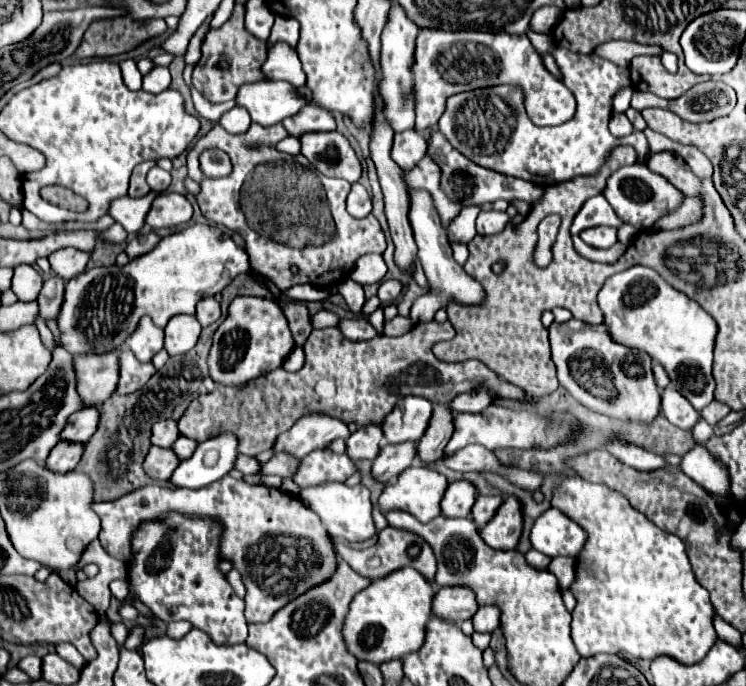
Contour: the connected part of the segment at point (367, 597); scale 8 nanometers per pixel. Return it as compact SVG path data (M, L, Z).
M411 566L373 580L371 586L353 598L349 616L345 620L343 632L349 652L353 652L353 656L359 660L377 660L377 664L415 652L425 642L425 626L431 618L433 596L433 582Z

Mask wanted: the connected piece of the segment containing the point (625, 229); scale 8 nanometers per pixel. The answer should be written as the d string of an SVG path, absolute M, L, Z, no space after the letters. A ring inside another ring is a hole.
M623 224L623 226L621 226L619 230L617 230L617 236L619 236L619 242L621 242L621 244L625 244L625 246L629 246L629 244L633 242L635 234L637 234L637 228L633 228L631 224Z

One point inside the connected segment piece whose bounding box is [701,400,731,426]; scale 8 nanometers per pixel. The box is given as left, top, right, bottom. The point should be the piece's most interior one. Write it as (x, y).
(716, 411)

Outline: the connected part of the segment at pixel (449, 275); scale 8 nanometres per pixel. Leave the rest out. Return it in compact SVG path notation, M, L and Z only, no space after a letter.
M409 190L409 194L413 196L409 220L413 224L415 242L419 246L417 258L421 260L421 266L423 266L425 276L429 280L429 292L423 294L421 298L417 298L415 304L413 304L413 308L411 308L409 318L413 320L413 324L433 320L435 312L439 308L447 308L449 302L463 304L463 306L479 306L479 304L483 304L483 300L485 300L483 286L475 278L471 278L463 270L463 266L459 266L453 260L453 252L451 252L451 246L449 246L447 234L441 228L441 220L437 220L437 210L433 208L433 200L429 200L429 196L425 196L425 192L413 192L413 190Z

